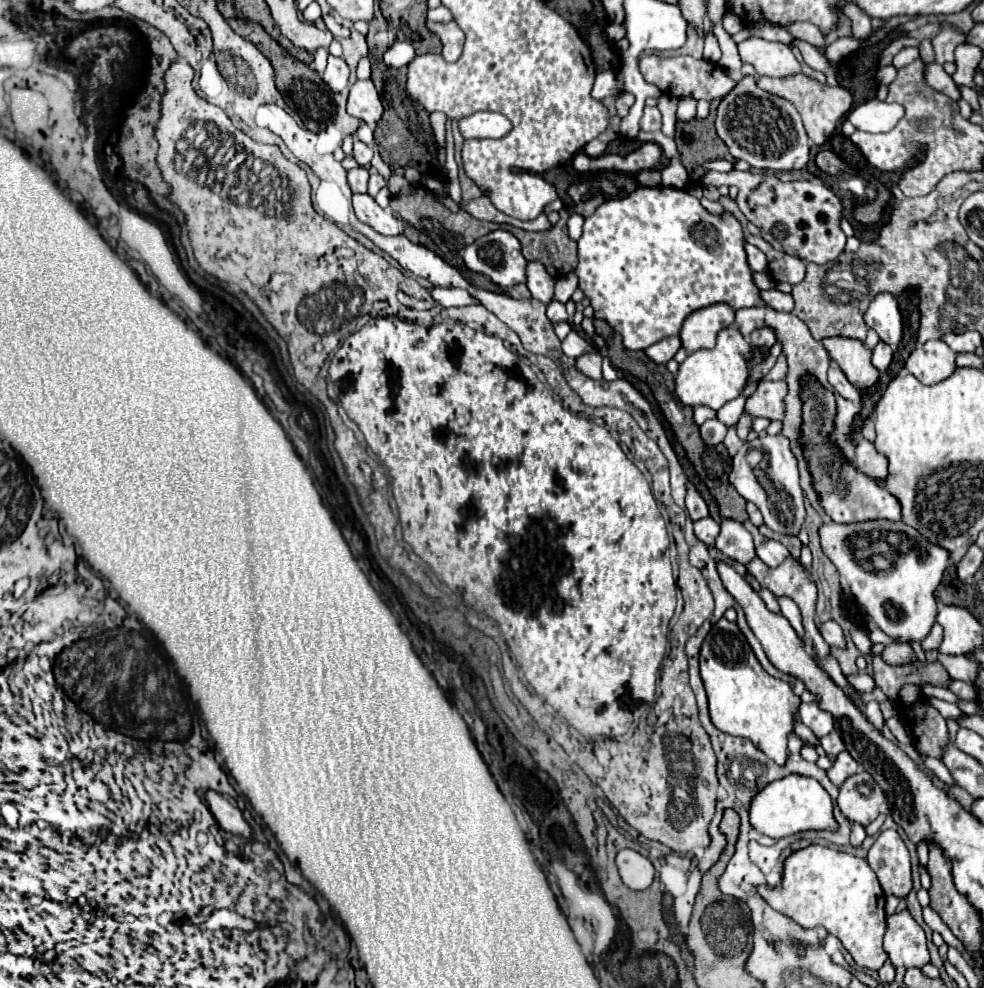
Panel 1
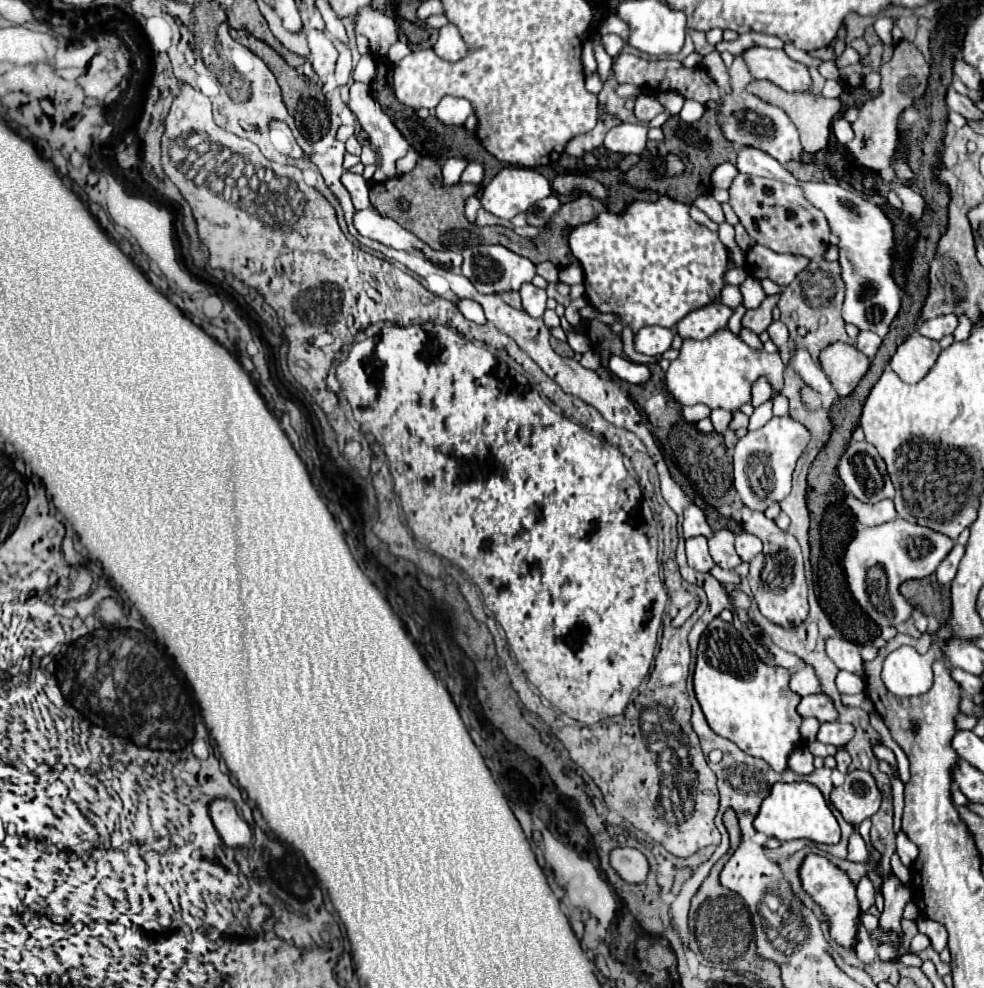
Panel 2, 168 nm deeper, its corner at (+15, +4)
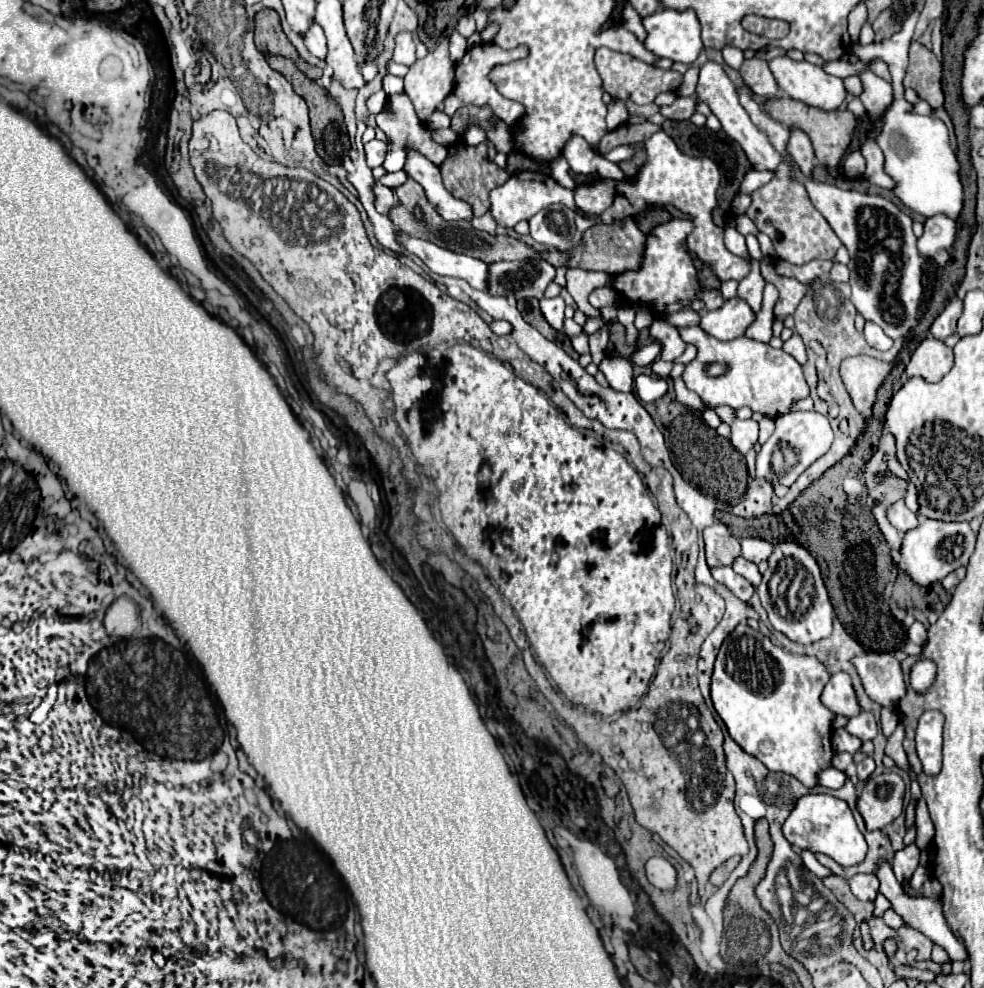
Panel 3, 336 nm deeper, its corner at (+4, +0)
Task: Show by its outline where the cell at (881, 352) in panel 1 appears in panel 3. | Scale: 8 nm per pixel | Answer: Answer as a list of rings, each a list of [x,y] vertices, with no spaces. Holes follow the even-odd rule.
[[[872,322],[866,324],[866,328],[864,328],[864,338],[866,338],[866,342],[868,342],[872,348],[876,348],[876,350],[890,350],[890,348],[892,348],[892,338],[888,338],[888,336],[884,334],[884,330],[882,330],[880,326],[872,324]]]

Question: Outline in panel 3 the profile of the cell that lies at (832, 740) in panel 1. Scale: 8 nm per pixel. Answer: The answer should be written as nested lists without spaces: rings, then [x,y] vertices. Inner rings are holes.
[[[860,712],[858,716],[850,718],[846,724],[846,732],[864,740],[872,740],[878,734],[878,722],[870,712]]]

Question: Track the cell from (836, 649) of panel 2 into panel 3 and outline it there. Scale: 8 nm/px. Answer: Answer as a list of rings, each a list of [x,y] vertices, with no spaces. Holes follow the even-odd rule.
[[[862,652],[850,662],[862,680],[866,694],[880,706],[894,710],[906,692],[900,662],[888,652]]]

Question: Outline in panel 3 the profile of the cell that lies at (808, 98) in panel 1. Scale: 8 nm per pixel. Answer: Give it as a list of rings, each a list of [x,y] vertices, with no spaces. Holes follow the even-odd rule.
[[[770,98],[764,102],[764,110],[778,122],[782,122],[784,126],[796,126],[802,128],[814,146],[816,158],[820,160],[820,164],[824,166],[838,166],[850,140],[852,140],[852,132],[856,128],[856,118],[850,110],[836,110],[836,112],[824,112],[822,108],[812,108],[804,102],[792,100],[792,98]]]

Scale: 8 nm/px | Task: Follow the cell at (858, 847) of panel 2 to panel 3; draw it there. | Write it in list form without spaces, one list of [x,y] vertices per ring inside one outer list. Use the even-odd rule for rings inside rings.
[[[884,860],[876,864],[876,876],[878,876],[878,880],[880,880],[880,892],[890,900],[892,908],[894,908],[902,918],[910,918],[910,926],[912,926],[912,928],[916,928],[916,930],[920,930],[922,934],[926,934],[934,944],[940,944],[940,946],[948,952],[950,958],[956,958],[956,960],[966,960],[966,958],[968,958],[964,944],[950,932],[950,928],[948,928],[948,924],[946,924],[944,916],[942,916],[942,904],[940,904],[938,900],[934,900],[934,898],[924,898],[924,896],[922,896],[922,898],[910,898],[910,896],[906,896],[904,890],[902,890],[902,886],[898,884],[894,872],[892,872],[892,866],[890,866],[888,862],[884,862]]]

